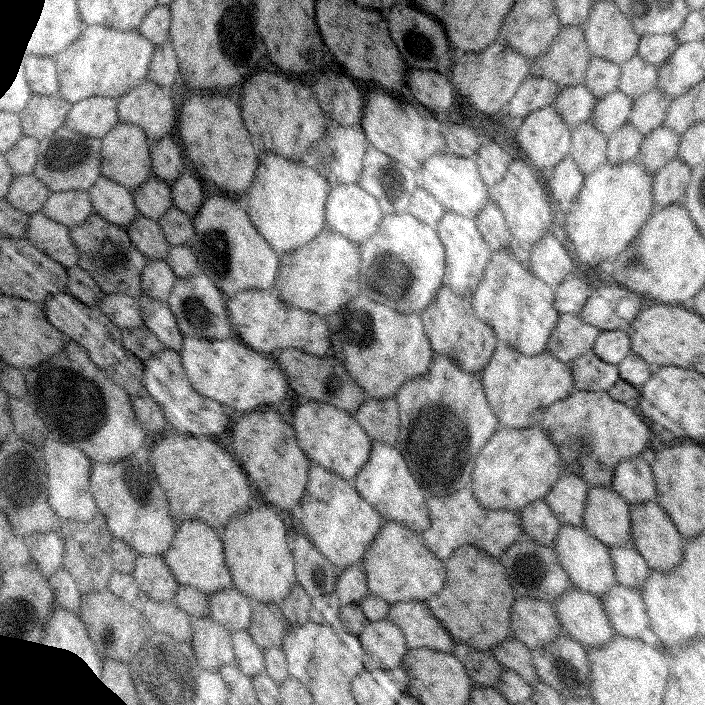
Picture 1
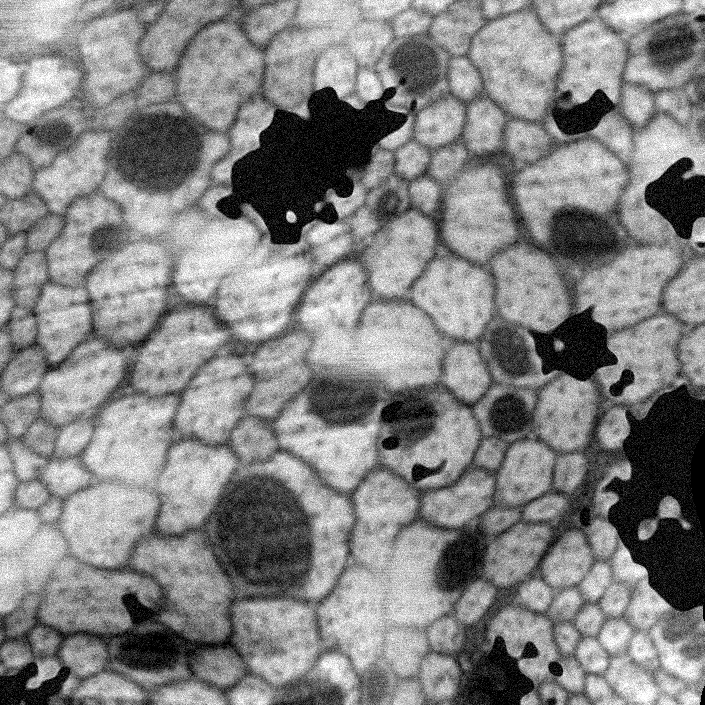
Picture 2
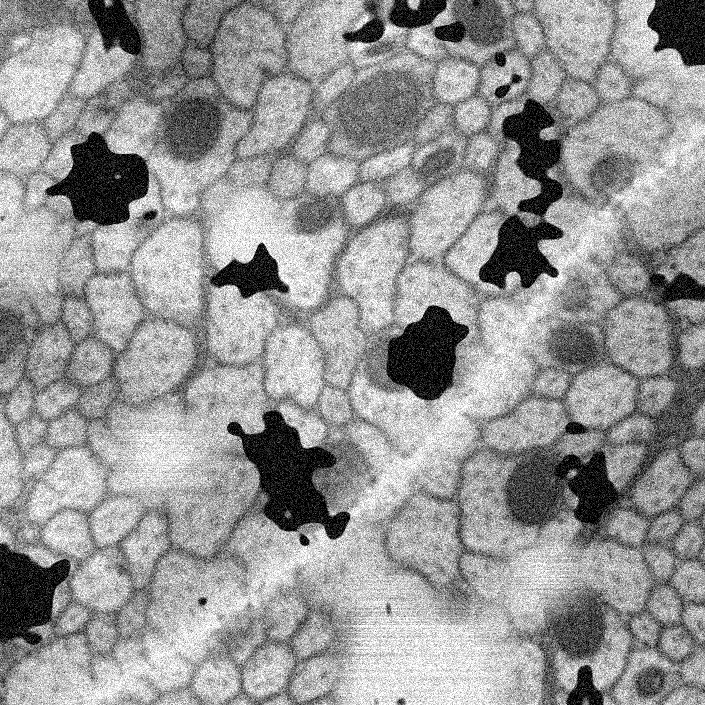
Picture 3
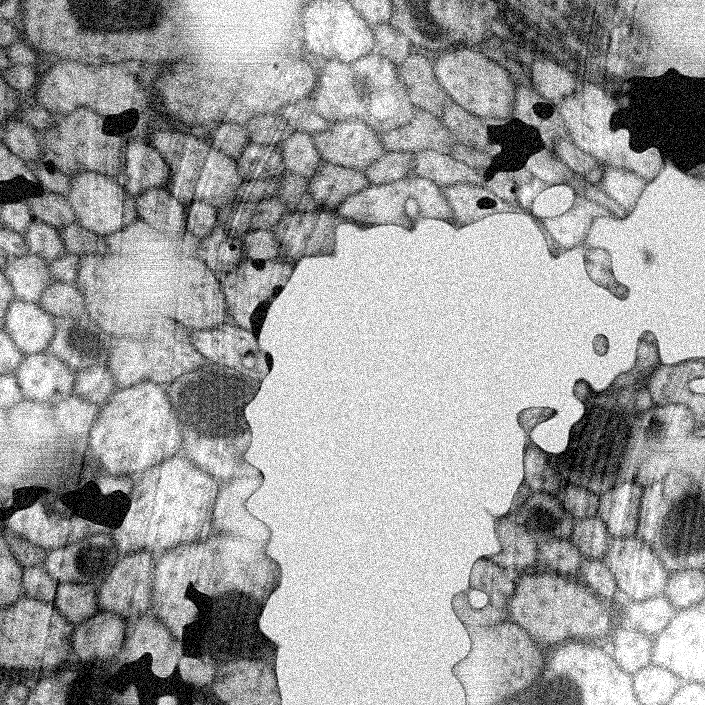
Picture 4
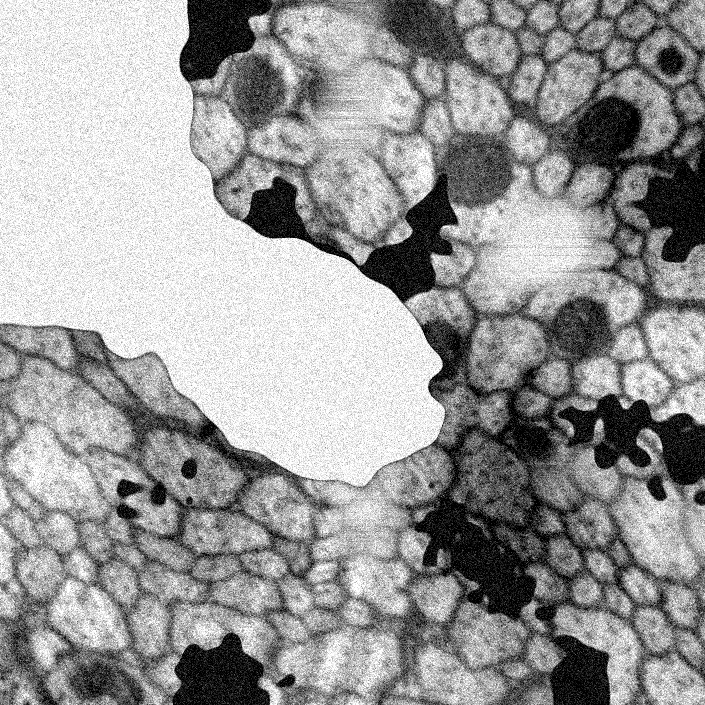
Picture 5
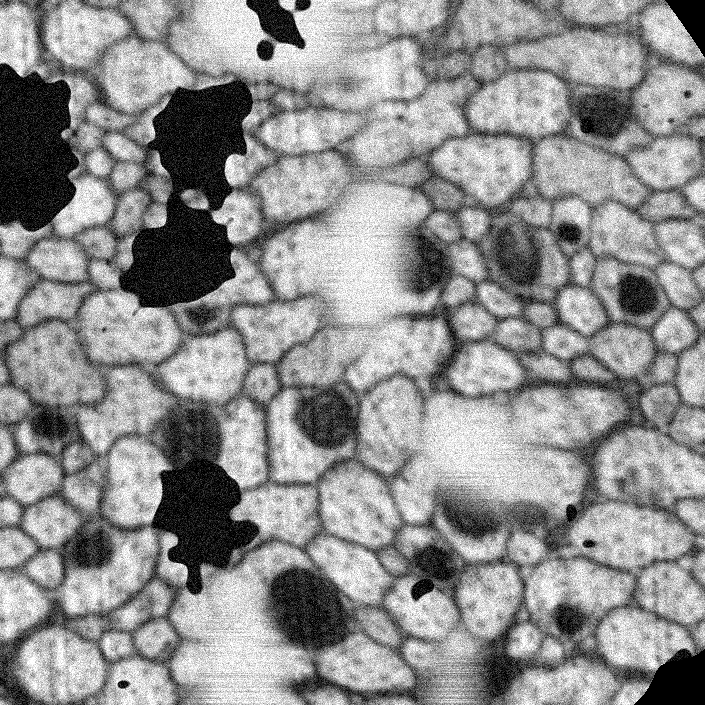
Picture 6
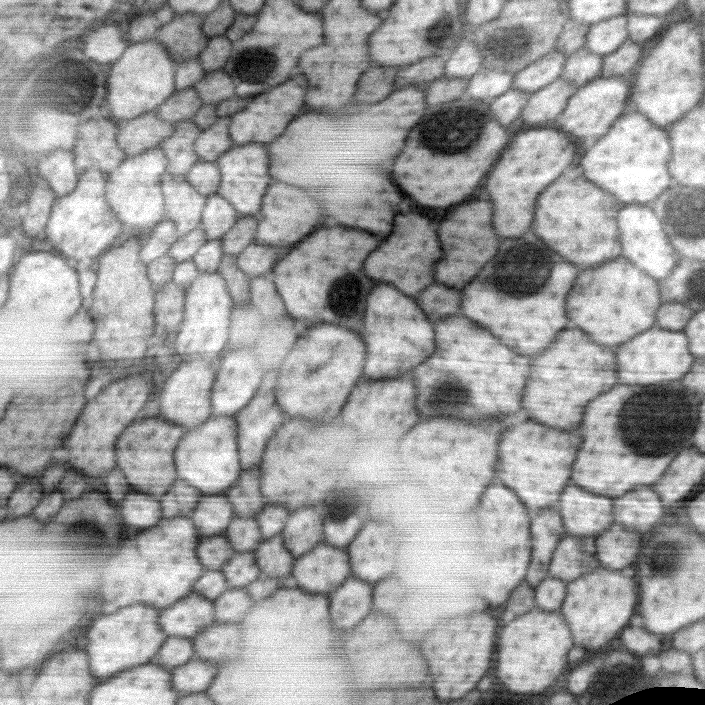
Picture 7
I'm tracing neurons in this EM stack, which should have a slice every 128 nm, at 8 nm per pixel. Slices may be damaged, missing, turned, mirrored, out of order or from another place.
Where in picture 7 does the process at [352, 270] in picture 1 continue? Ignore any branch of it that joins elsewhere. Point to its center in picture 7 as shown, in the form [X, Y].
[575, 221]

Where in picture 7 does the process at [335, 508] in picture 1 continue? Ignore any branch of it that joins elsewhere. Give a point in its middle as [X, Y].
[323, 279]

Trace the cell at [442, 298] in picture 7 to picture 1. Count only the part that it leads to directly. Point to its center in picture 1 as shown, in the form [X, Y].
[380, 419]

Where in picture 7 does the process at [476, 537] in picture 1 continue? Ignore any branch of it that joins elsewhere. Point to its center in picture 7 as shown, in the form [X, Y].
[379, 412]

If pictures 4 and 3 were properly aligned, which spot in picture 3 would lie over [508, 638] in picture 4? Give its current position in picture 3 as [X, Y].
[559, 220]

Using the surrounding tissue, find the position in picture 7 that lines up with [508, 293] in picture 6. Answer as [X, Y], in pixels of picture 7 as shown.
[528, 68]

